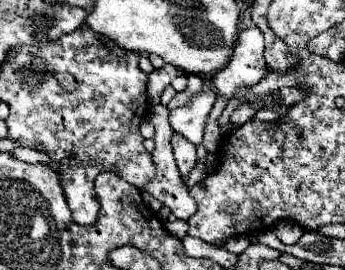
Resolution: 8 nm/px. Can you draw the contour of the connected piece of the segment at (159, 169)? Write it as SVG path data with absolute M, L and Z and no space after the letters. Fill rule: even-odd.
M158 103L158 105L152 105L152 111L150 111L150 119L156 127L156 133L154 133L154 141L156 141L156 147L154 147L154 153L152 153L152 163L156 167L156 177L150 179L150 183L146 185L146 189L142 189L142 193L148 193L152 197L156 197L158 201L162 201L164 205L170 207L170 211L178 217L178 219L188 219L190 215L196 213L196 201L190 197L188 193L188 187L184 185L182 177L180 177L180 171L176 167L176 161L174 161L174 155L172 155L172 147L170 147L170 139L174 135L174 129L170 127L170 111L166 105Z

